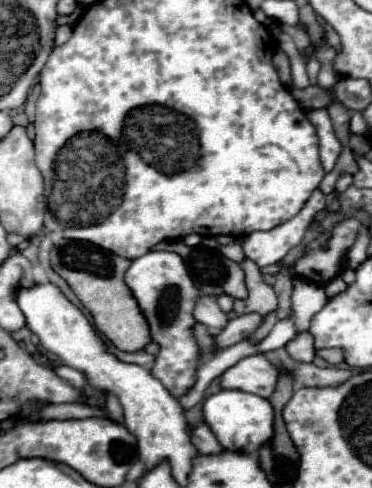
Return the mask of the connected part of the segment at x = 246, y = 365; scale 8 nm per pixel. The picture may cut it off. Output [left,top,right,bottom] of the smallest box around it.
[220,355,278,399]

